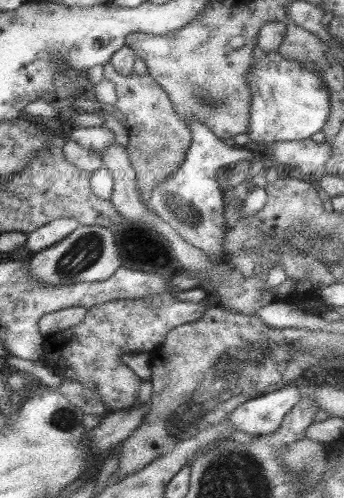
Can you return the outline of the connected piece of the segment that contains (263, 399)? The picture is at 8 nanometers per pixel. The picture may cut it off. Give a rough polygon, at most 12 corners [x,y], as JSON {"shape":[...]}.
{"shape":[[285,386],[248,399],[226,417],[236,431],[264,436],[301,399]]}

